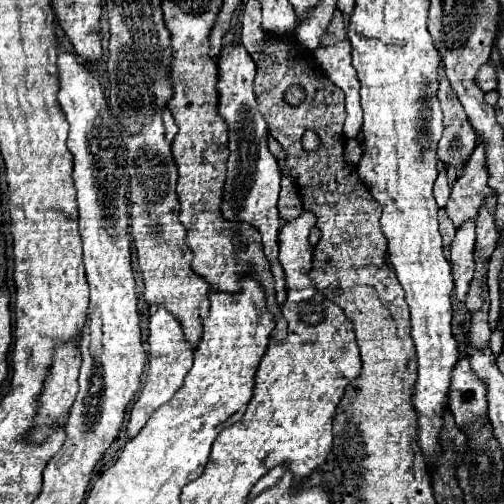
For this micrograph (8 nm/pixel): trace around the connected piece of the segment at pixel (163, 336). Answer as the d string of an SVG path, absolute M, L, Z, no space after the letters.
M163 307L157 309L157 313L149 319L149 337L147 337L147 371L143 375L143 389L137 393L137 399L131 407L129 413L129 423L127 423L127 435L125 439L133 439L143 425L147 423L147 419L151 417L151 413L161 407L163 403L167 403L175 391L183 385L185 375L189 373L193 365L193 349L189 343L185 343L183 339L183 331L181 325L177 323L177 319L173 315L169 315Z

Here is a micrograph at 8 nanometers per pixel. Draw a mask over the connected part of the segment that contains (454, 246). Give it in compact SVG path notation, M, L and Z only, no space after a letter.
M467 219L457 229L455 239L451 243L451 267L457 301L465 301L469 283L473 279L473 247L475 247L475 221Z

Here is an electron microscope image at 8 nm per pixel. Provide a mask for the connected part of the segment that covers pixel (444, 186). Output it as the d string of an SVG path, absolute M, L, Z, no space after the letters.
M439 163L439 177L435 181L435 199L439 203L439 207L443 207L447 203L447 197L449 197L449 177L447 177L447 171L445 171L445 163Z

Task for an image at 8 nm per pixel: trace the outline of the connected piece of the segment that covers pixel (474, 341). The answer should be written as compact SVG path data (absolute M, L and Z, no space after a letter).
M485 297L487 305L483 305L479 311L471 315L471 331L469 331L469 341L473 347L485 347L491 337L491 329L487 325L487 311L489 311L489 297Z

